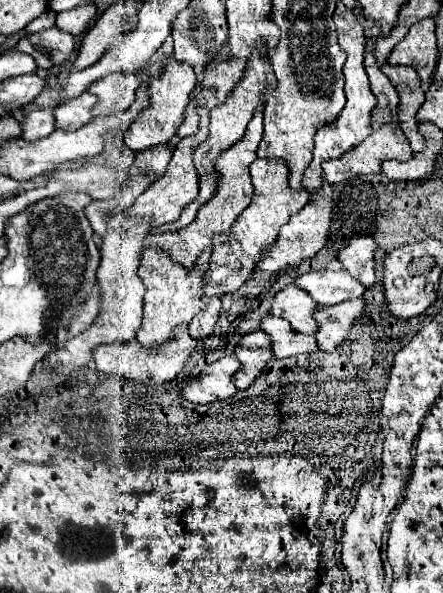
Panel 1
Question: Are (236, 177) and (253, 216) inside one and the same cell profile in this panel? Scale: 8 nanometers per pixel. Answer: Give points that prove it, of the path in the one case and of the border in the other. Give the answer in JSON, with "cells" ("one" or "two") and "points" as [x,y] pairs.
{"cells":"two","points":[[212,249],[213,238],[216,235],[229,235],[231,226],[245,211],[245,208],[249,207],[254,194],[249,166],[258,159]]}

